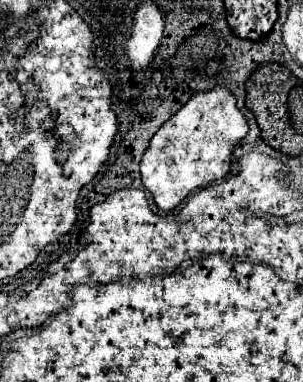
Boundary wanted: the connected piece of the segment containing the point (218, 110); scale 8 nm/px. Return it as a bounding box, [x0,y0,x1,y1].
[141,87,247,211]

